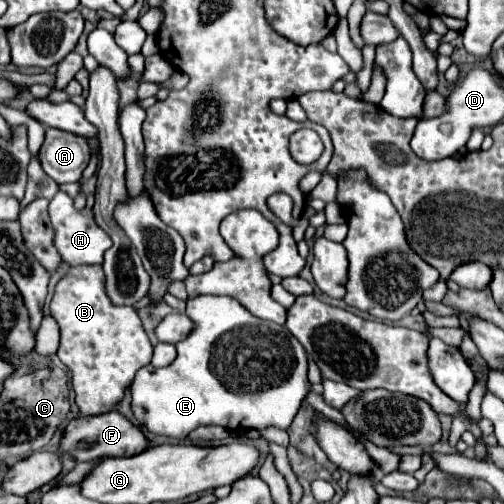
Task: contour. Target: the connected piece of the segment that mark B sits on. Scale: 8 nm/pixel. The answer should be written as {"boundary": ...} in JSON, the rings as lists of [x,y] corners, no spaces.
{"boundary":[[[100,264],[76,266],[58,282],[50,302],[50,314],[60,326],[60,348],[56,356],[70,370],[72,388],[80,412],[102,414],[122,400],[138,368],[150,364],[152,344],[132,306],[114,306],[106,298],[106,276]]]}

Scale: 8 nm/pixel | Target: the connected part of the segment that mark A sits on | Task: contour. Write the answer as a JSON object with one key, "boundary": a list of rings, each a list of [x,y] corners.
{"boundary":[[[46,128],[46,140],[40,148],[40,164],[50,178],[58,184],[78,182],[88,160],[90,150],[85,137]]]}

